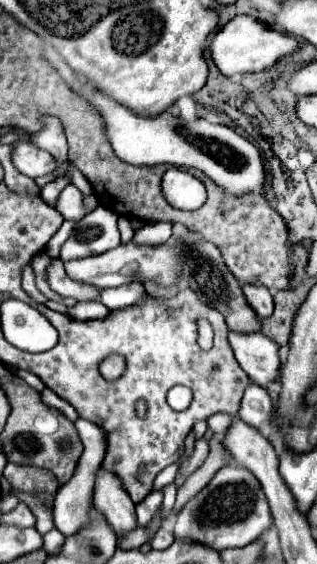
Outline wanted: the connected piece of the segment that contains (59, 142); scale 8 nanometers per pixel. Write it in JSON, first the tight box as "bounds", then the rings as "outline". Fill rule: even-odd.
{"bounds":[32,116,68,166],"outline":[[[46,116],[44,118],[44,130],[32,134],[32,144],[36,144],[38,148],[44,148],[48,150],[58,166],[68,162],[68,144],[66,144],[66,138],[64,138],[64,132],[62,132],[62,126],[60,126],[60,120],[58,118],[52,118],[52,116]]]}

